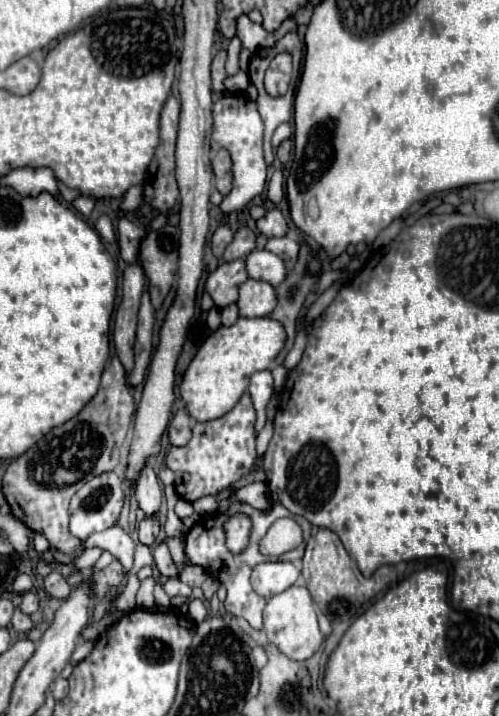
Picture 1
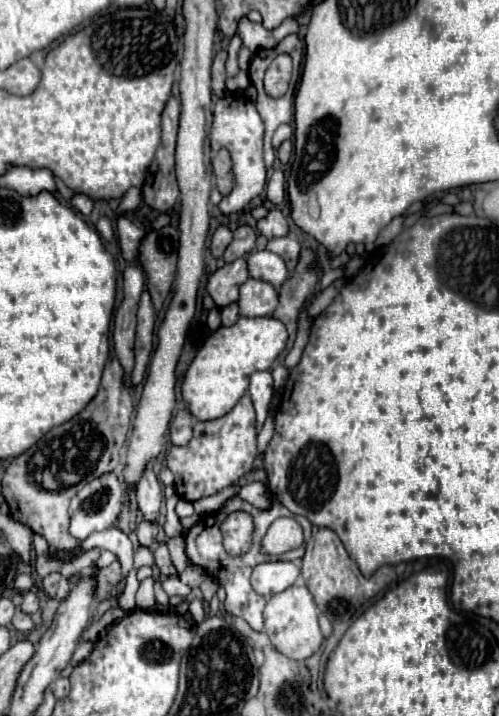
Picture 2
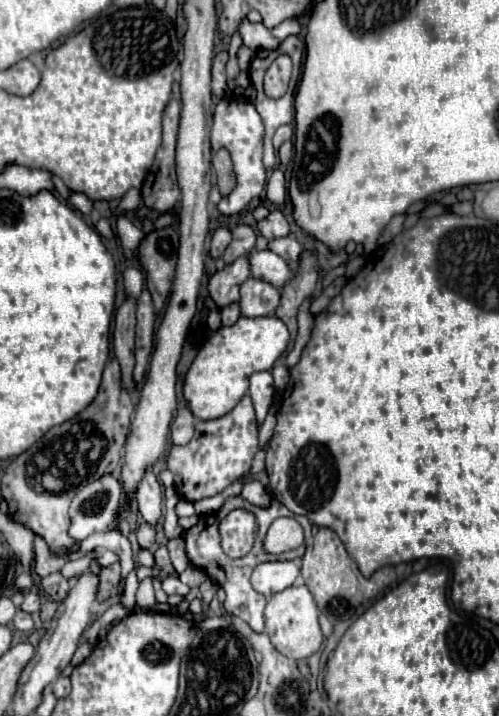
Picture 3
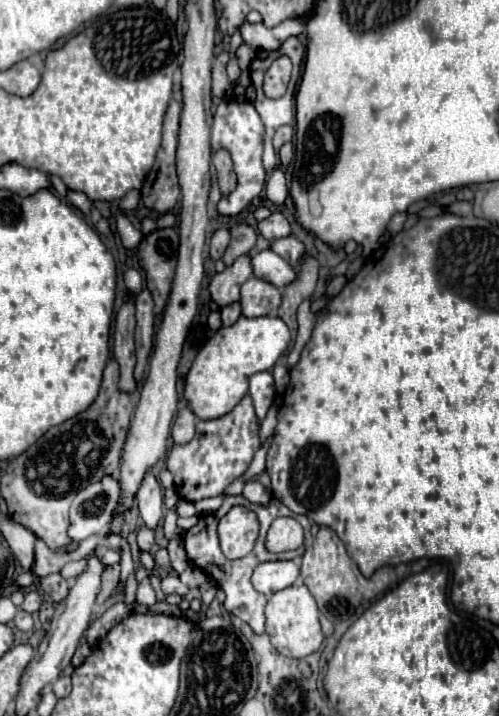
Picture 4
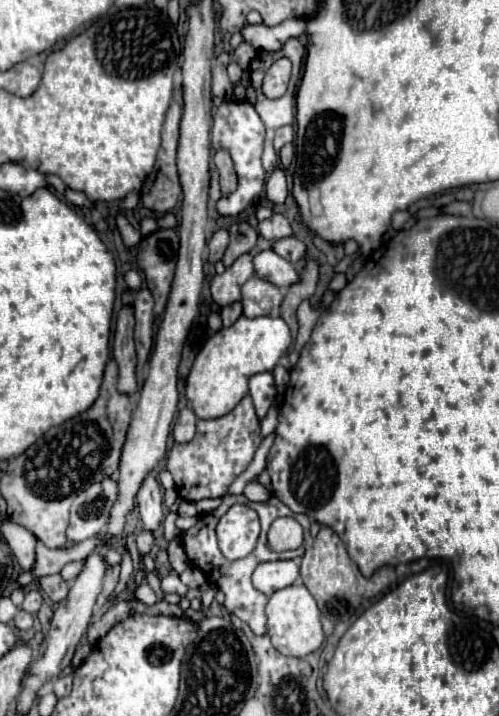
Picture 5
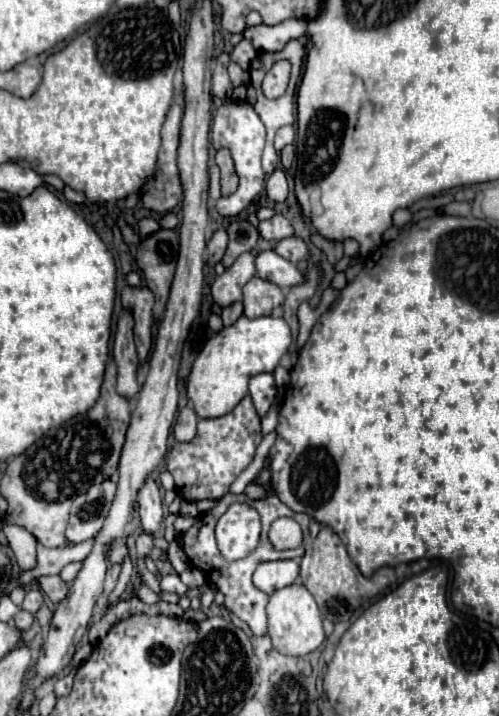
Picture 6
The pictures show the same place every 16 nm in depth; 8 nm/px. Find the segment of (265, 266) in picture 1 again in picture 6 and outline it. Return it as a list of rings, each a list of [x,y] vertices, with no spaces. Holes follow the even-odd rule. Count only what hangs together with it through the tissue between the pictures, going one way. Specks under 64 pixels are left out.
[[[266,250],[256,256],[256,270],[260,278],[272,280],[282,290],[288,290],[292,286],[306,282],[304,272],[300,272],[296,264],[278,256],[274,250]]]

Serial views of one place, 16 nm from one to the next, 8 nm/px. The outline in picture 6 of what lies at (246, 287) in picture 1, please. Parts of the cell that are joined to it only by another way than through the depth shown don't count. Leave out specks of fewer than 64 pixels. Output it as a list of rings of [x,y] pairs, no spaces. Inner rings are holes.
[[[254,276],[244,286],[242,302],[244,302],[244,316],[248,316],[248,318],[270,316],[274,312],[274,308],[278,308],[284,302],[284,292],[276,284]]]

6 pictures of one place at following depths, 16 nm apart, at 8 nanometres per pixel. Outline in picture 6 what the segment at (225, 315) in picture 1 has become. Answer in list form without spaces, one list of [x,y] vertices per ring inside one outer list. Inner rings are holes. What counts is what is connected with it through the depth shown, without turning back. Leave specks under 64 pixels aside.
[[[236,302],[236,304],[230,304],[222,310],[222,320],[224,320],[224,326],[230,326],[234,324],[240,316],[242,316],[242,302]]]

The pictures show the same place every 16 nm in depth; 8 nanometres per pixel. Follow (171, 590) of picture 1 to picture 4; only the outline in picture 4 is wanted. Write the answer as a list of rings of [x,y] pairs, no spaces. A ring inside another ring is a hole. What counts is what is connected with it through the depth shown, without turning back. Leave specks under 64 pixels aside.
[[[170,572],[170,574],[166,574],[166,576],[162,578],[162,590],[164,590],[166,594],[180,594],[180,596],[186,596],[188,586],[180,582],[180,578],[178,578],[176,572]]]

